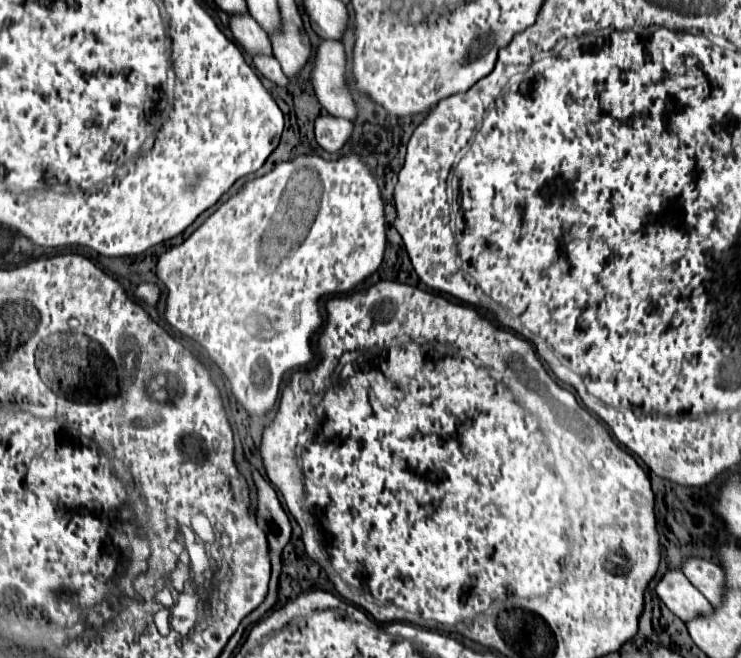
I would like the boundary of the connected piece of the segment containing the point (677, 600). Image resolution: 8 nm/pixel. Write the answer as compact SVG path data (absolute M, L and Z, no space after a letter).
M669 569L655 587L659 599L685 623L697 615L711 613L711 603L691 585L679 569Z

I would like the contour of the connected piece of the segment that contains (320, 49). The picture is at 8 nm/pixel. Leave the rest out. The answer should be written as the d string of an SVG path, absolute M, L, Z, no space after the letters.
M319 39L313 57L311 85L317 101L329 115L355 119L357 109L345 85L345 49L339 41Z

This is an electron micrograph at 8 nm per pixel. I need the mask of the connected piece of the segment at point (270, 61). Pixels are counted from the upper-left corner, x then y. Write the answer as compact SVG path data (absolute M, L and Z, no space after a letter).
M259 53L259 55L253 57L253 63L255 63L255 67L259 69L259 73L265 75L267 79L275 81L275 83L281 85L281 87L287 85L287 77L285 77L279 61L277 61L273 55L263 55L263 53Z

